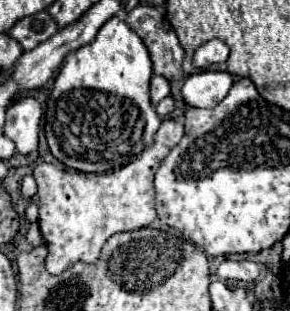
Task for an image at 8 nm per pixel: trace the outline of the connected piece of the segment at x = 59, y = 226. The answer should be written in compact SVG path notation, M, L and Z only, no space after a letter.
M164 120L154 134L154 144L136 156L130 164L108 174L86 174L74 168L58 168L54 164L38 164L34 178L38 182L40 232L50 254L46 270L52 276L62 274L76 262L96 264L104 242L118 232L146 228L156 220L154 210L154 172L166 154L184 136L184 126L174 120Z

